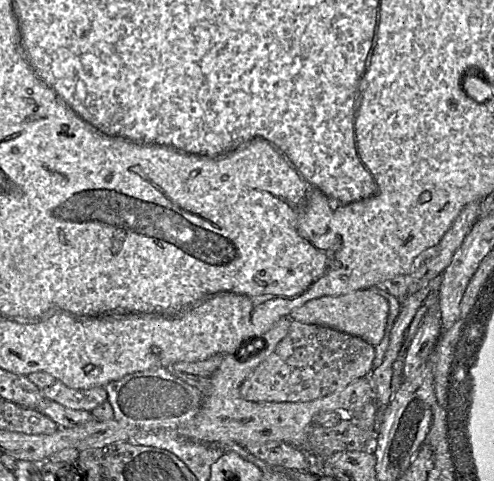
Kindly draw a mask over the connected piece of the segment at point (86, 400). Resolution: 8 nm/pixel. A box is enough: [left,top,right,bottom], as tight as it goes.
[40,381,107,412]

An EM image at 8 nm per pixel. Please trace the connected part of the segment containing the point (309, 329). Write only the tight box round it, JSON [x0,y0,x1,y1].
[240,321,375,402]

